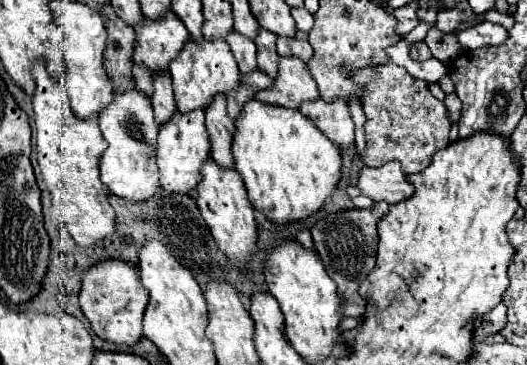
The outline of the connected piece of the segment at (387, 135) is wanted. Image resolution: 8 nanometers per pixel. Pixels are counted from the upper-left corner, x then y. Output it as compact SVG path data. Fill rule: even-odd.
M397 64L379 66L377 70L359 70L353 74L353 82L365 86L365 134L367 152L363 156L365 166L381 166L391 160L399 160L407 174L415 174L429 166L431 156L449 144L449 116L431 92L425 80L413 78L405 68Z

